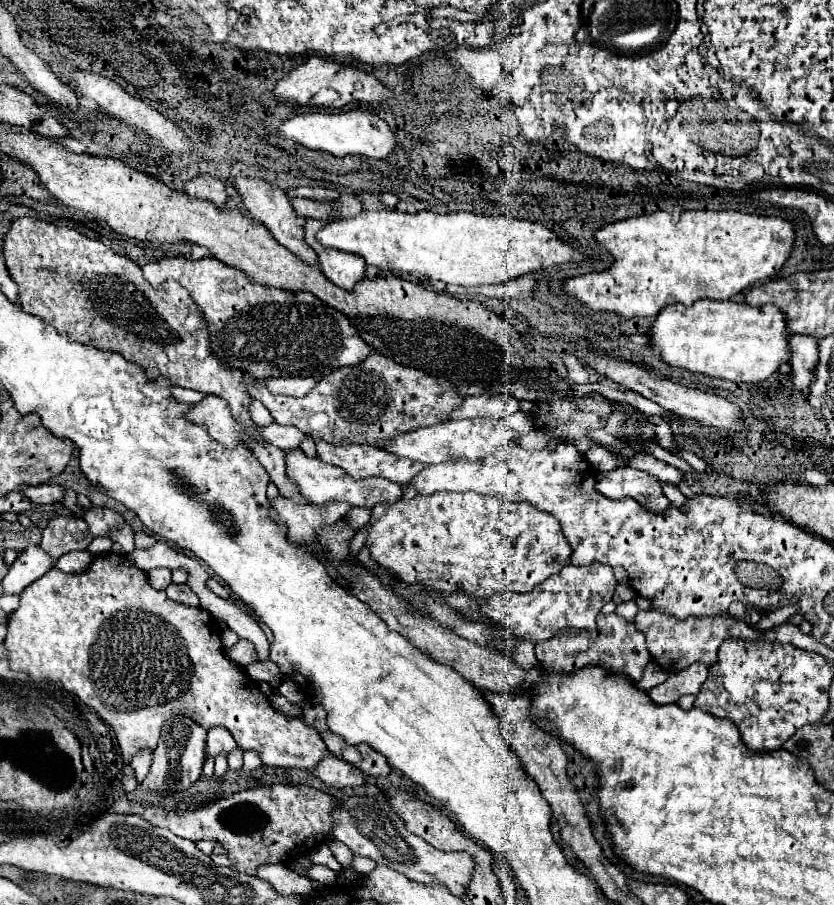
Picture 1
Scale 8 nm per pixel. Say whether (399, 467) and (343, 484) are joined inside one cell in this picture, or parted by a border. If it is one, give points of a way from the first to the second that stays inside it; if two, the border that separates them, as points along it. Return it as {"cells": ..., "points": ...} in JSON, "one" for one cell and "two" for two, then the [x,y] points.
{"cells":"two","points":[[318,457],[324,462],[339,466],[354,480],[380,477],[404,487]]}

